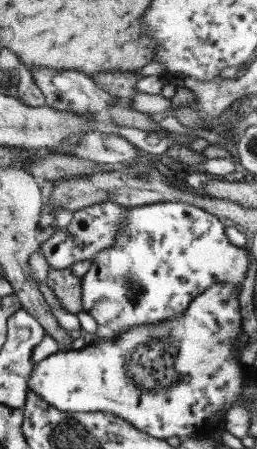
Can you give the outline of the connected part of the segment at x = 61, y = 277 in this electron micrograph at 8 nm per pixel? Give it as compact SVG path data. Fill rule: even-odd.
M48 268L46 286L55 295L61 309L73 315L79 315L79 310L82 309L80 283L80 278L73 276L70 268Z

